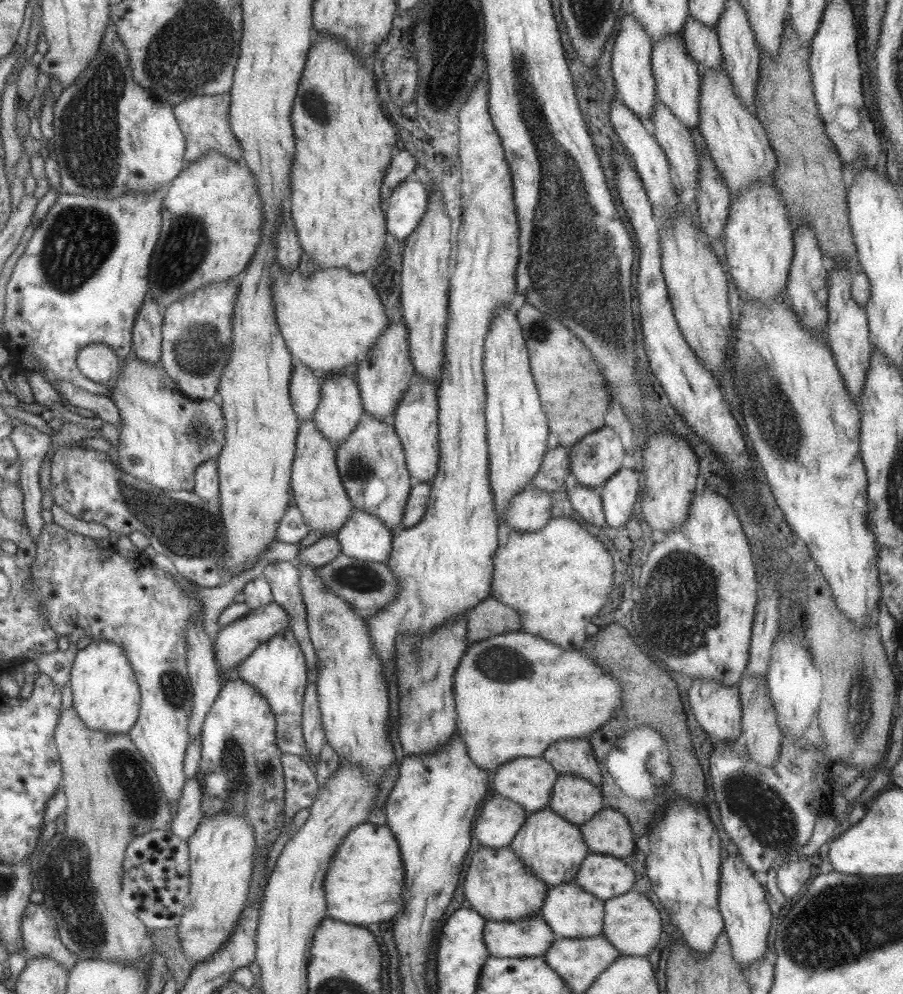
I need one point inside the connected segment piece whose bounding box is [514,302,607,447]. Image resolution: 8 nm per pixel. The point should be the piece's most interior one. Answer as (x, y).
(572, 394)

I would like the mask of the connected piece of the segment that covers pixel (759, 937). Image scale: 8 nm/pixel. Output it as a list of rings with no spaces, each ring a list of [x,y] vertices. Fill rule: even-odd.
[[[735,850],[722,856],[718,880],[718,909],[722,916],[724,933],[727,935],[731,958],[735,966],[745,970],[763,958],[767,951],[767,932],[771,924],[771,913],[765,901],[763,886],[753,877],[753,871],[741,860]]]

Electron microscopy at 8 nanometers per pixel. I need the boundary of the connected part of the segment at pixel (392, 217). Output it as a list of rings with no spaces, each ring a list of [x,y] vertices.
[[[403,180],[391,191],[384,210],[386,232],[397,240],[404,240],[413,232],[425,212],[428,191],[415,180]]]

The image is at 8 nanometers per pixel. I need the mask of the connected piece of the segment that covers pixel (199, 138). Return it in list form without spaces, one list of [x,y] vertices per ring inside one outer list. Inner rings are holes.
[[[228,92],[218,95],[197,95],[179,101],[172,106],[174,118],[177,120],[178,128],[185,139],[185,163],[199,158],[207,151],[217,151],[219,154],[224,154],[227,158],[239,162],[242,148],[229,128],[229,120],[227,120],[229,107],[230,96]]]

